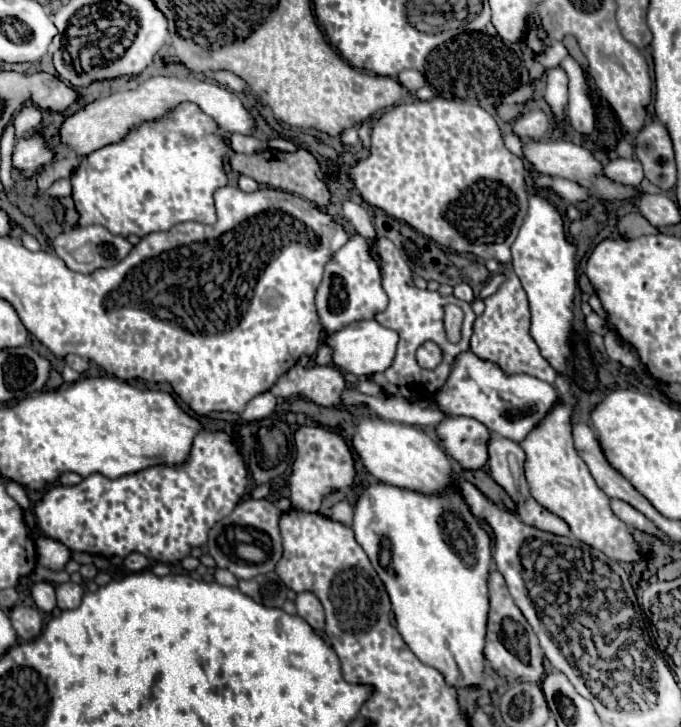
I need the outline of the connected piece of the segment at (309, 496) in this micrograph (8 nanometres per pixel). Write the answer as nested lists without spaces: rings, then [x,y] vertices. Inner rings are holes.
[[[301,426],[295,432],[297,458],[287,478],[291,508],[303,512],[317,512],[323,498],[335,490],[347,490],[355,482],[355,456],[343,436],[325,426]]]

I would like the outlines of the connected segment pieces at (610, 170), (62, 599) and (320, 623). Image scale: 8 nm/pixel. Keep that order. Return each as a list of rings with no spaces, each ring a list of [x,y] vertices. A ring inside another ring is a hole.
[[[617,158],[607,166],[603,166],[603,174],[611,182],[623,184],[623,186],[639,186],[639,182],[643,180],[643,168],[641,164],[637,164],[637,160]]]
[[[75,582],[57,586],[57,606],[61,610],[77,608],[77,604],[81,604],[81,598],[83,598],[83,586],[79,586]]]
[[[301,592],[297,594],[295,600],[297,606],[297,614],[315,630],[321,632],[325,628],[325,616],[323,616],[323,606],[319,602],[319,598],[311,592]]]

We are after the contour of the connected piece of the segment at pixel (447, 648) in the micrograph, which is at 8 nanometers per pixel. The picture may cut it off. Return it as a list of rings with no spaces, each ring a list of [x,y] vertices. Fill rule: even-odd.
[[[375,484],[363,490],[355,504],[355,538],[369,556],[375,572],[391,598],[399,634],[411,652],[427,666],[439,670],[453,688],[483,688],[483,648],[487,632],[487,576],[491,568],[491,538],[471,514],[469,506],[455,490],[443,496],[425,496],[389,484]]]

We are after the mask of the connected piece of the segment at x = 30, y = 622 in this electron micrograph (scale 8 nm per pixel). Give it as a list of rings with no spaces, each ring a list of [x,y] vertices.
[[[15,606],[11,610],[11,624],[19,636],[19,640],[29,642],[33,638],[39,636],[41,628],[43,628],[43,620],[41,620],[41,612],[35,606]]]

